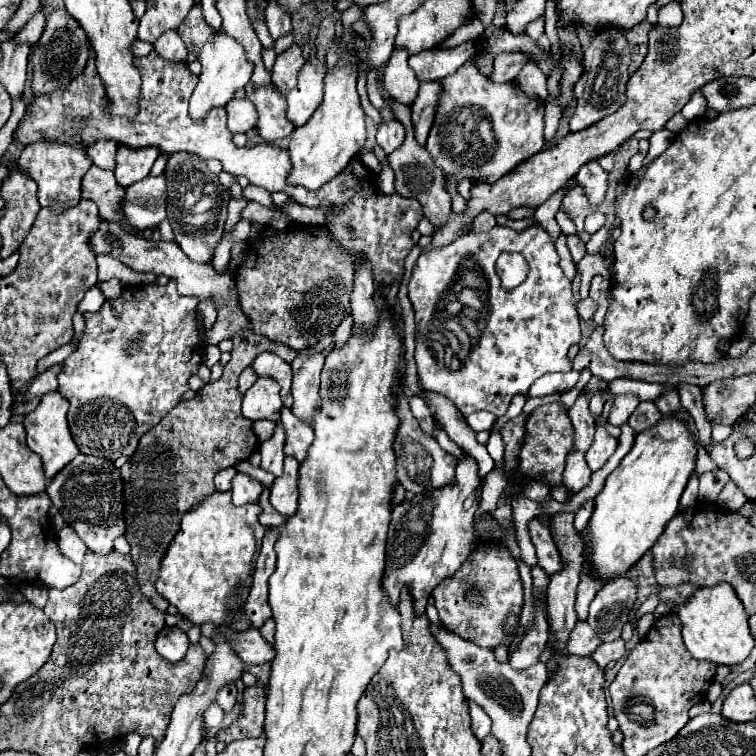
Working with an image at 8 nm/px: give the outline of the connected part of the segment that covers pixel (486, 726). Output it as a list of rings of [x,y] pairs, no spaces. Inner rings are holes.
[[[468,702],[468,714],[472,718],[472,732],[478,740],[484,740],[490,734],[490,716],[474,702]]]

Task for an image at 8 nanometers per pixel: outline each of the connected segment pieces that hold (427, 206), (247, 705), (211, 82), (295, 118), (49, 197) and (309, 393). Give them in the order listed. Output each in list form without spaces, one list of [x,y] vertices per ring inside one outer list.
[[[385,64],[377,69],[379,91],[384,100],[388,100],[392,111],[397,120],[405,127],[406,140],[402,142],[402,146],[398,146],[398,150],[394,150],[392,154],[388,154],[388,164],[396,174],[396,192],[402,194],[404,198],[420,198],[420,204],[424,208],[424,216],[434,224],[440,226],[450,218],[452,206],[450,206],[450,194],[446,192],[446,176],[442,174],[442,170],[438,170],[438,166],[434,166],[434,160],[430,160],[430,154],[424,146],[420,146],[414,138],[414,127],[411,120],[411,107],[394,100],[389,93],[382,87],[382,75]]]
[[[258,682],[254,686],[244,688],[244,702],[242,702],[242,714],[238,720],[234,720],[228,728],[222,728],[222,732],[216,732],[216,738],[224,744],[230,744],[234,740],[242,738],[254,738],[262,736],[262,724],[264,724],[264,682]]]
[[[216,32],[216,36],[202,46],[198,60],[202,64],[202,74],[200,74],[200,82],[194,90],[194,94],[190,98],[190,116],[196,122],[202,120],[208,110],[226,106],[226,102],[234,98],[234,92],[248,84],[252,70],[254,70],[246,58],[246,52],[242,50],[242,46],[224,32]]]
[[[304,64],[298,72],[298,86],[288,92],[288,118],[294,126],[306,124],[314,110],[322,104],[322,90],[324,90],[324,64]]]
[[[34,142],[24,148],[20,160],[20,170],[38,184],[38,200],[42,208],[50,208],[56,214],[62,210],[74,208],[82,198],[82,178],[92,166],[90,158],[82,148],[70,148],[66,144],[50,144],[50,142]]]
[[[302,350],[300,356],[292,362],[294,370],[294,382],[292,382],[292,412],[312,424],[314,414],[320,406],[320,372],[324,366],[324,356],[320,352],[310,354],[308,350]]]

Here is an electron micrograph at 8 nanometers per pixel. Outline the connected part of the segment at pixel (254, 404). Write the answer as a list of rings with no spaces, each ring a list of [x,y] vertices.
[[[258,378],[254,386],[244,394],[242,400],[242,414],[256,422],[256,420],[280,420],[280,386],[272,378]]]

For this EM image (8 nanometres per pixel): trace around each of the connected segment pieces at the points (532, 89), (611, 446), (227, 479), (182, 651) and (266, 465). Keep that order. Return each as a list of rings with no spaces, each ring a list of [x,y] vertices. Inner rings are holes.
[[[532,61],[525,64],[515,82],[524,93],[536,100],[548,97],[547,77]]]
[[[600,418],[598,424],[596,424],[594,444],[590,446],[590,450],[588,450],[588,454],[586,454],[586,462],[588,462],[590,470],[592,470],[592,472],[600,470],[600,468],[608,462],[608,458],[614,454],[616,446],[618,446],[616,438],[606,432],[606,428],[604,428],[604,418]],[[592,462],[594,462],[594,466],[592,466]]]
[[[224,468],[224,470],[220,470],[220,472],[216,474],[216,480],[214,480],[214,482],[216,482],[216,490],[218,490],[218,492],[228,492],[234,474],[236,474],[234,468]]]
[[[164,626],[158,634],[158,640],[156,640],[156,650],[158,654],[168,660],[168,662],[180,662],[184,656],[186,656],[186,650],[188,650],[190,642],[188,642],[188,636],[178,628],[178,626]]]
[[[276,422],[274,436],[260,444],[260,454],[262,454],[260,468],[274,476],[282,476],[282,460],[284,460],[282,448],[284,448],[284,428],[280,422]]]

